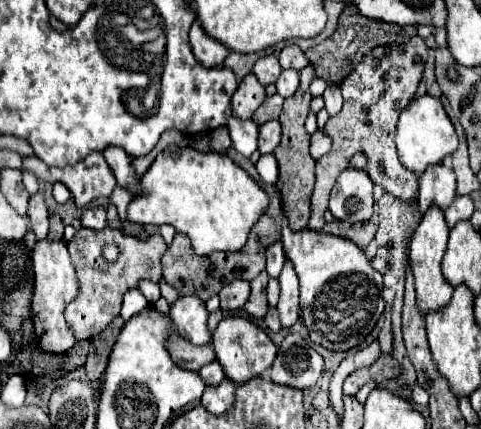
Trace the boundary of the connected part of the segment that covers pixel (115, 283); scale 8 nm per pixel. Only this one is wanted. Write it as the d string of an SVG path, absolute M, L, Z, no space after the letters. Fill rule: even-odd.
M81 227L75 233L75 237L67 243L67 247L69 247L71 261L75 265L79 293L77 293L75 301L71 301L67 305L65 321L77 341L85 341L85 339L99 335L119 315L119 307L121 307L121 301L123 301L123 295L127 289L137 287L137 283L141 279L149 279L153 283L161 281L161 263L159 261L161 261L163 253L167 251L167 245L159 233L141 241L137 237L123 235L119 229L113 229L113 227L105 227L103 231ZM109 243L115 243L119 247L117 261L107 261L103 257L103 249Z

